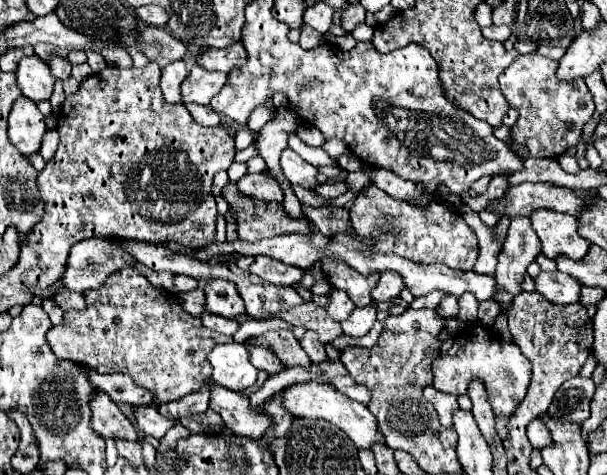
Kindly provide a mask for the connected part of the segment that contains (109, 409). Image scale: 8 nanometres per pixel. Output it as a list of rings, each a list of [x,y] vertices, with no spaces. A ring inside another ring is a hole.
[[[99,392],[95,396],[95,400],[91,402],[91,410],[93,410],[93,428],[103,438],[139,442],[137,430],[131,424],[131,420],[121,412],[121,408],[105,392]]]

